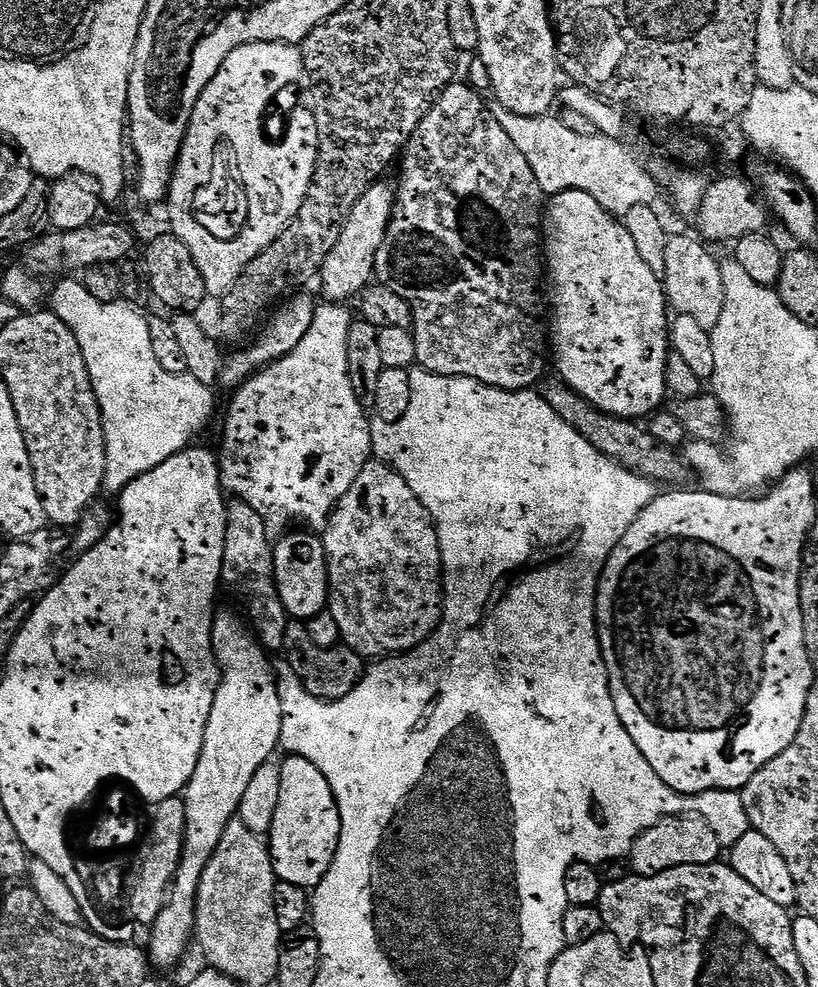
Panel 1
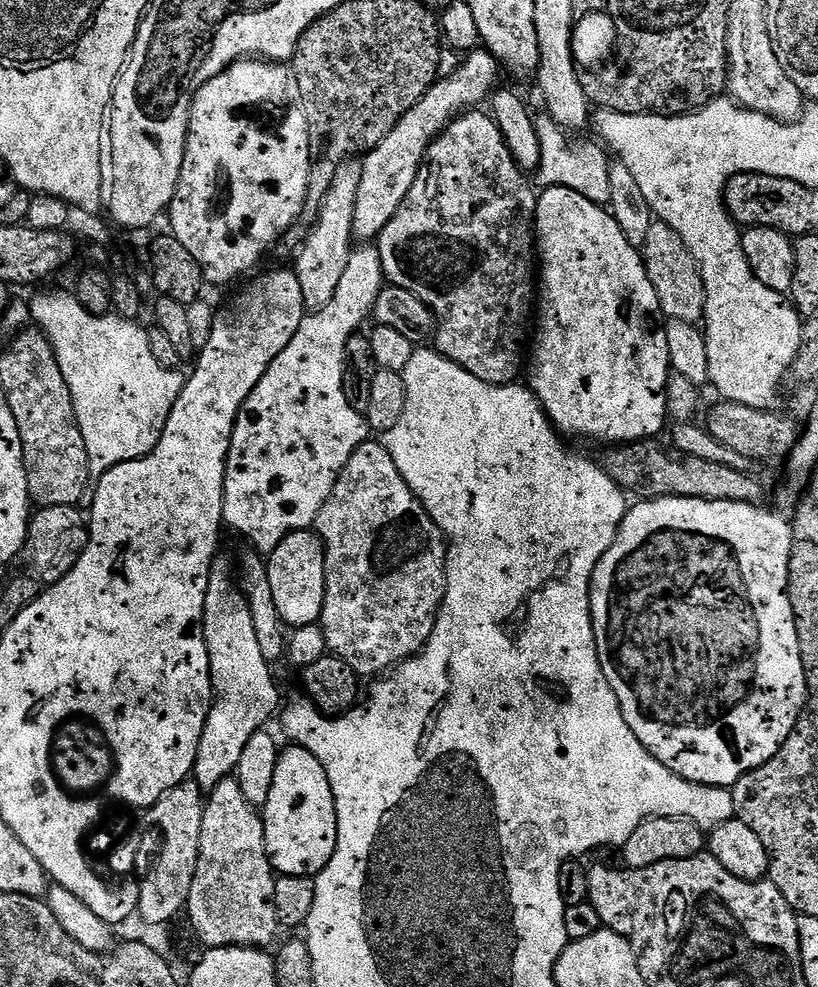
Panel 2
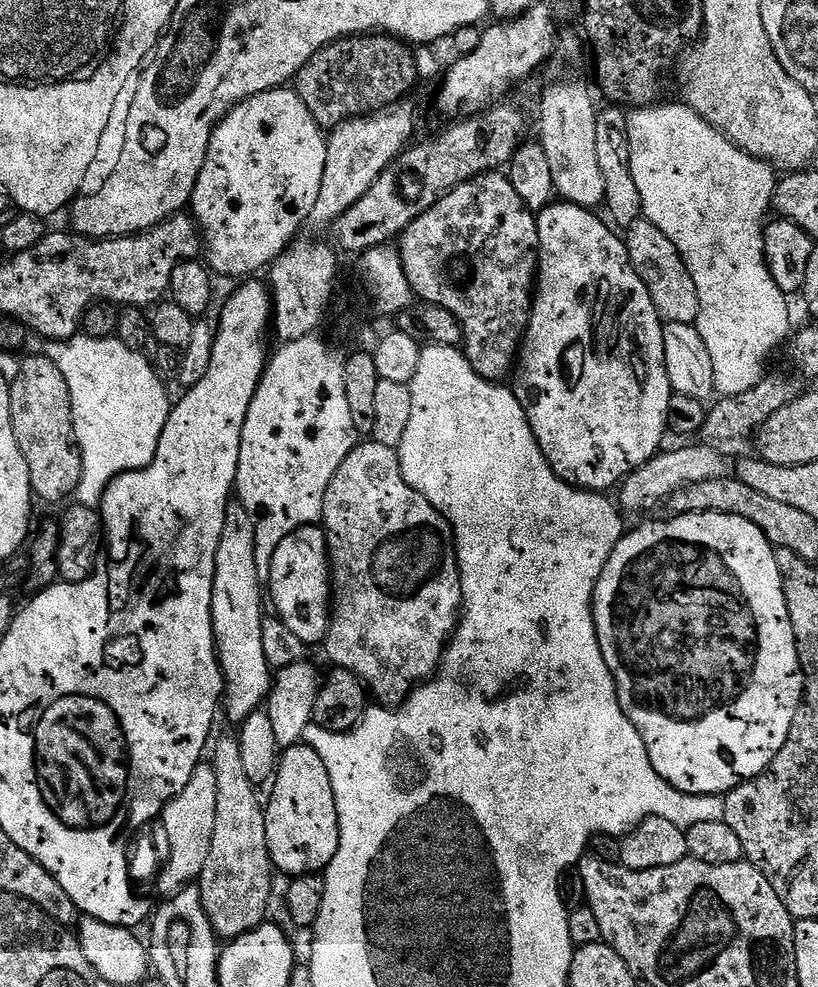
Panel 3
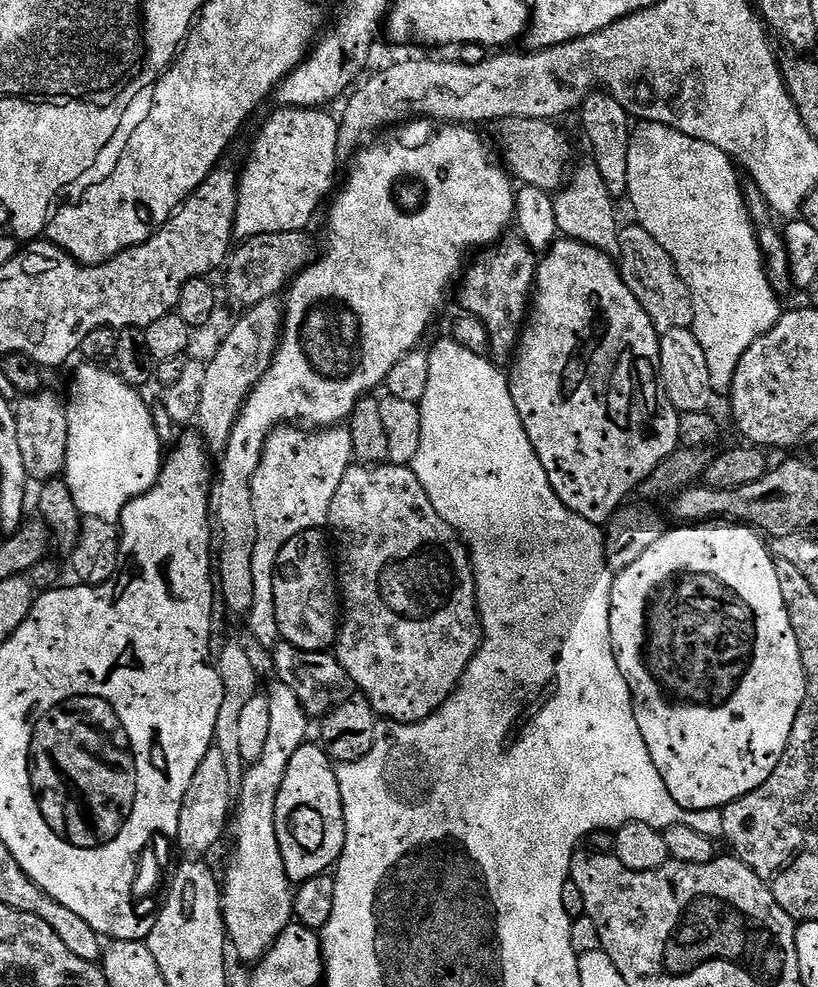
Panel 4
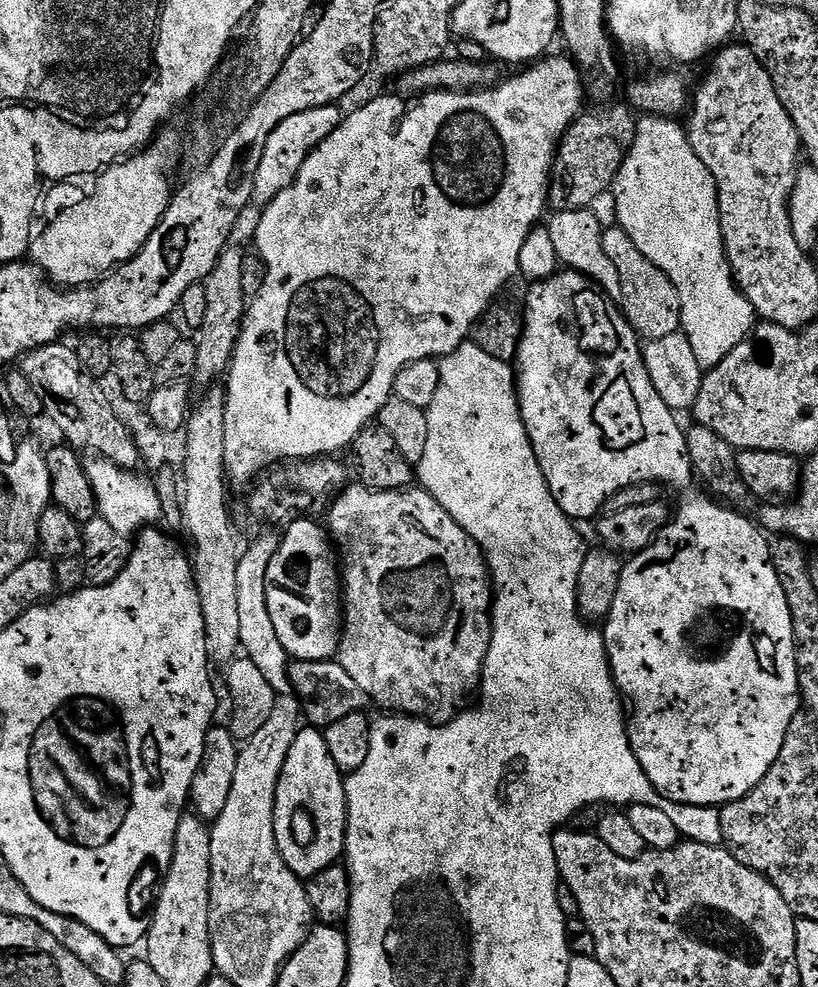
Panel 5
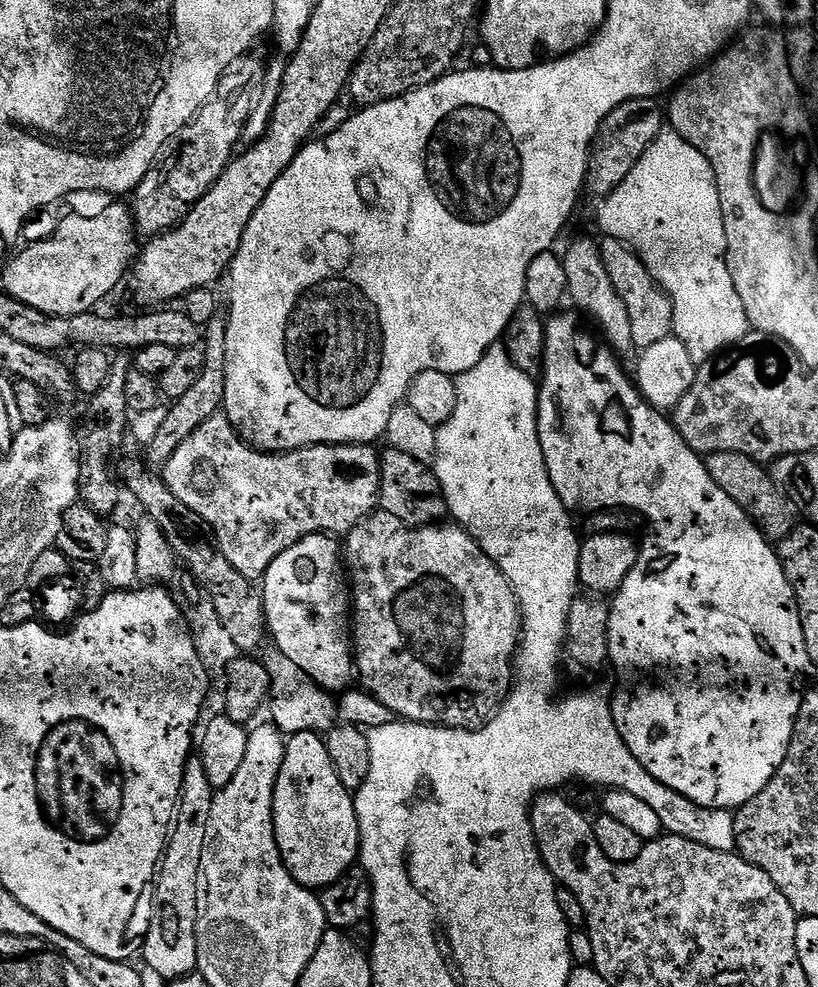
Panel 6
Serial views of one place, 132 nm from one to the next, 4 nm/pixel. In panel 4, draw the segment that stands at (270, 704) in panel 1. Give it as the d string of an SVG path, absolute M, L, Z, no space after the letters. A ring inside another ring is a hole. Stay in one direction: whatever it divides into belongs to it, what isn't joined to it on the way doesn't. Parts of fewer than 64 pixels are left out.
M427 118L413 119L400 130L396 140L384 140L369 148L361 147L351 157L352 165L348 168L348 177L340 193L338 188L331 197L328 249L321 260L313 259L291 281L287 289L288 301L285 299L282 304L280 343L264 376L253 386L252 393L245 400L228 439L228 446L222 453L224 461L220 468L218 464L218 481L210 492L210 512L218 537L214 572L218 577L219 595L220 592L224 595L232 612L244 614L252 607L252 559L256 527L250 489L264 443L272 432L271 424L286 414L297 414L300 418L347 421L360 397L387 381L393 362L419 345L416 343L423 338L432 315L444 304L444 291L455 272L457 275L465 267L464 255L471 248L480 250L497 243L505 231L506 222L513 221L517 191L513 177L502 163L493 141L491 144L480 130L466 124L445 123L437 126ZM403 176L421 180L428 191L424 196L424 205L417 212L403 212L396 205L396 196L392 191Z

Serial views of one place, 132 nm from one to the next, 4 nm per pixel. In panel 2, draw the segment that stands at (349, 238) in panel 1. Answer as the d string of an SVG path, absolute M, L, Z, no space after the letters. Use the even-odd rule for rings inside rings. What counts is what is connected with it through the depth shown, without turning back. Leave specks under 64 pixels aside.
M469 52L463 60L464 65L457 76L445 75L437 79L430 91L420 99L418 106L411 108L398 122L398 126L394 126L394 130L382 138L380 145L363 157L352 231L357 241L375 241L379 237L390 218L398 214L398 206L402 206L406 194L410 194L410 186L414 186L414 178L418 178L426 154L436 139L451 126L452 121L469 110L479 109L483 105L480 103L484 99L485 103L497 91L502 69L491 52Z

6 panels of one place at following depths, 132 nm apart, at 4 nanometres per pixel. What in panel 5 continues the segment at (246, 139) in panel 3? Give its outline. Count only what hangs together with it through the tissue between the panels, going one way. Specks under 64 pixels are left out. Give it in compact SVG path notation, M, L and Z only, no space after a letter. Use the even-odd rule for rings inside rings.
M327 104L309 112L294 114L294 118L286 118L286 122L282 122L278 130L270 134L270 142L266 142L266 150L262 154L262 162L256 175L256 196L259 199L269 202L275 199L283 188L288 188L295 182L296 175L302 170L310 153L326 138L330 138L334 130L338 130L342 119L342 112L338 109L336 104Z

